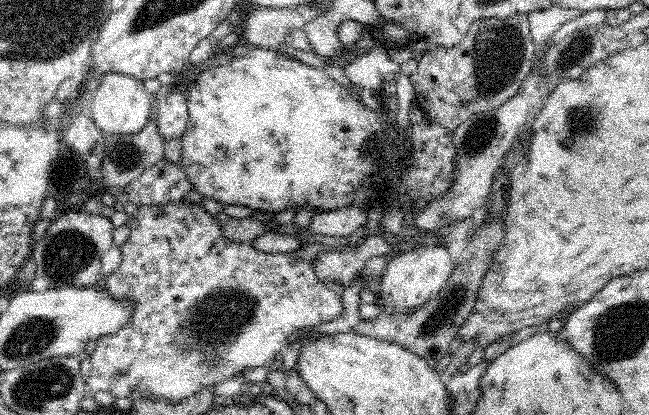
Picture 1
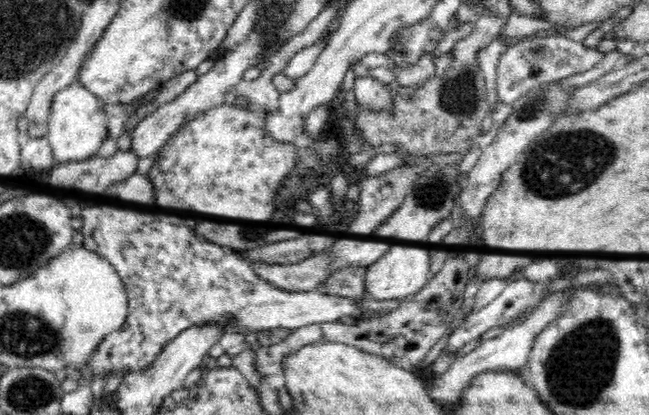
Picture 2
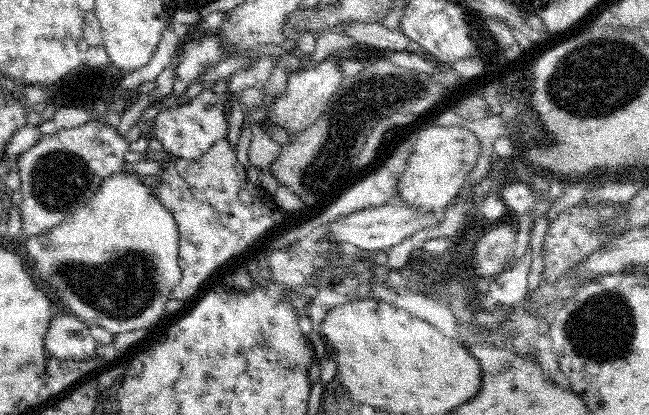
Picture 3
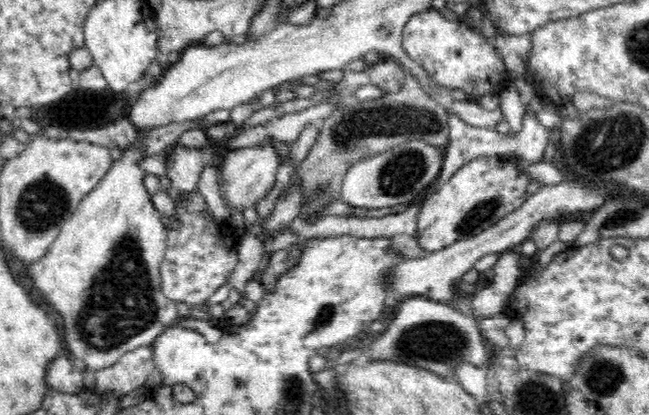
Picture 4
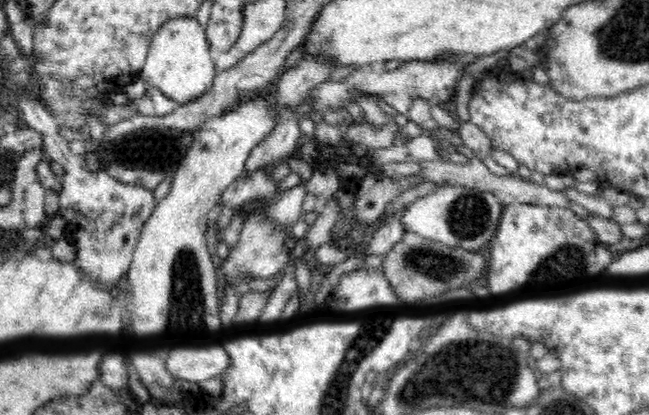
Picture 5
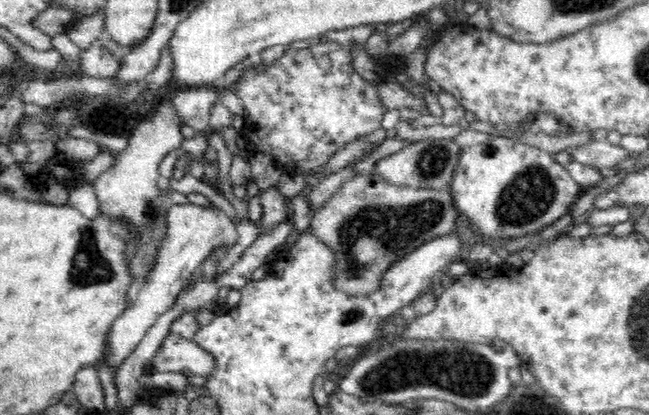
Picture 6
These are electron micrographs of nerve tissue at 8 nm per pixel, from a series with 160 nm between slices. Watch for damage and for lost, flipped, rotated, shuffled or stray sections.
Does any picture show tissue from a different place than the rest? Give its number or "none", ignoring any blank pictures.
none

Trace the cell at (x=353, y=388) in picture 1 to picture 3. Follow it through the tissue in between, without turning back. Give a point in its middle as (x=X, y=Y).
(x=386, y=358)

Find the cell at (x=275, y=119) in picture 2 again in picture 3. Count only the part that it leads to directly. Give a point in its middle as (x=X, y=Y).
(x=308, y=92)

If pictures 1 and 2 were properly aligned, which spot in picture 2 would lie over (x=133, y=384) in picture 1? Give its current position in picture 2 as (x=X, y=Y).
(x=99, y=387)

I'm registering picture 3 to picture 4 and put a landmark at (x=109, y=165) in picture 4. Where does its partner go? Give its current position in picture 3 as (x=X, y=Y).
(x=129, y=140)

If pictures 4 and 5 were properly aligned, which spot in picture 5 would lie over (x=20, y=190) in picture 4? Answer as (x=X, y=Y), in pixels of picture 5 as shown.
(x=75, y=230)

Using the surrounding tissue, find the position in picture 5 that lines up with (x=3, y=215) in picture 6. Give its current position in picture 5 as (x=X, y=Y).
(x=57, y=260)

